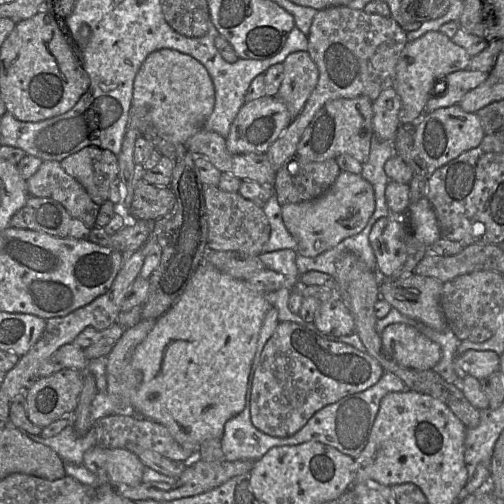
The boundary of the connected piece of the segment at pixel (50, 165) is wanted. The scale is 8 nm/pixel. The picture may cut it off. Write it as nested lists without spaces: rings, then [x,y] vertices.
[[[43,161],[38,170],[26,180],[29,196],[50,198],[60,203],[73,217],[83,221],[90,229],[96,226],[100,205],[96,204],[84,187],[68,175],[58,161]]]

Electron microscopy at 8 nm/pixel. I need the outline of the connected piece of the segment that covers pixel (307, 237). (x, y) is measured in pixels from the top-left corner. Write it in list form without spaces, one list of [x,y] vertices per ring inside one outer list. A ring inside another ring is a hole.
[[[341,171],[332,186],[321,196],[282,206],[285,227],[297,241],[296,252],[315,257],[361,232],[375,211],[375,193],[361,174]]]

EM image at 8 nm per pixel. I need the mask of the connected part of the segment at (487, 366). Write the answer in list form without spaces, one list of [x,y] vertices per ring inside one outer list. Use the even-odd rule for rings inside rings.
[[[468,350],[454,358],[453,368],[460,380],[466,376],[481,380],[500,369],[500,356],[491,350]]]

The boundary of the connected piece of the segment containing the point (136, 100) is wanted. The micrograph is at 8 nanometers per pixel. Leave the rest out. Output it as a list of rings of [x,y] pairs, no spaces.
[[[163,48],[151,52],[140,67],[133,90],[132,108],[130,112],[128,128],[136,128],[140,133],[140,121],[153,124],[160,132],[163,132],[178,142],[185,142],[204,125],[215,105],[215,89],[212,79],[201,62],[193,56],[170,48]]]

